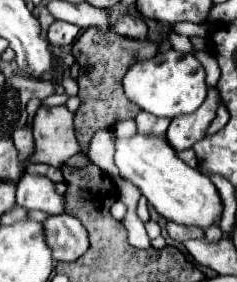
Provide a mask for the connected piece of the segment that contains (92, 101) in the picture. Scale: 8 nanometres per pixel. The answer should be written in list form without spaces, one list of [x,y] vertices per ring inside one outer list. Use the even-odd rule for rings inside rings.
[[[89,28],[85,30],[75,44],[71,46],[71,54],[77,60],[81,72],[79,72],[79,96],[81,96],[81,106],[75,112],[75,128],[77,128],[77,140],[83,148],[83,152],[87,152],[87,144],[91,142],[91,136],[101,130],[101,128],[111,128],[117,120],[123,118],[135,118],[141,108],[135,106],[131,100],[127,100],[123,88],[121,88],[121,80],[125,76],[125,72],[135,64],[141,62],[145,58],[155,56],[157,52],[157,44],[155,42],[147,42],[147,40],[131,40],[131,38],[123,38],[117,36],[115,32],[99,32],[97,28]]]

